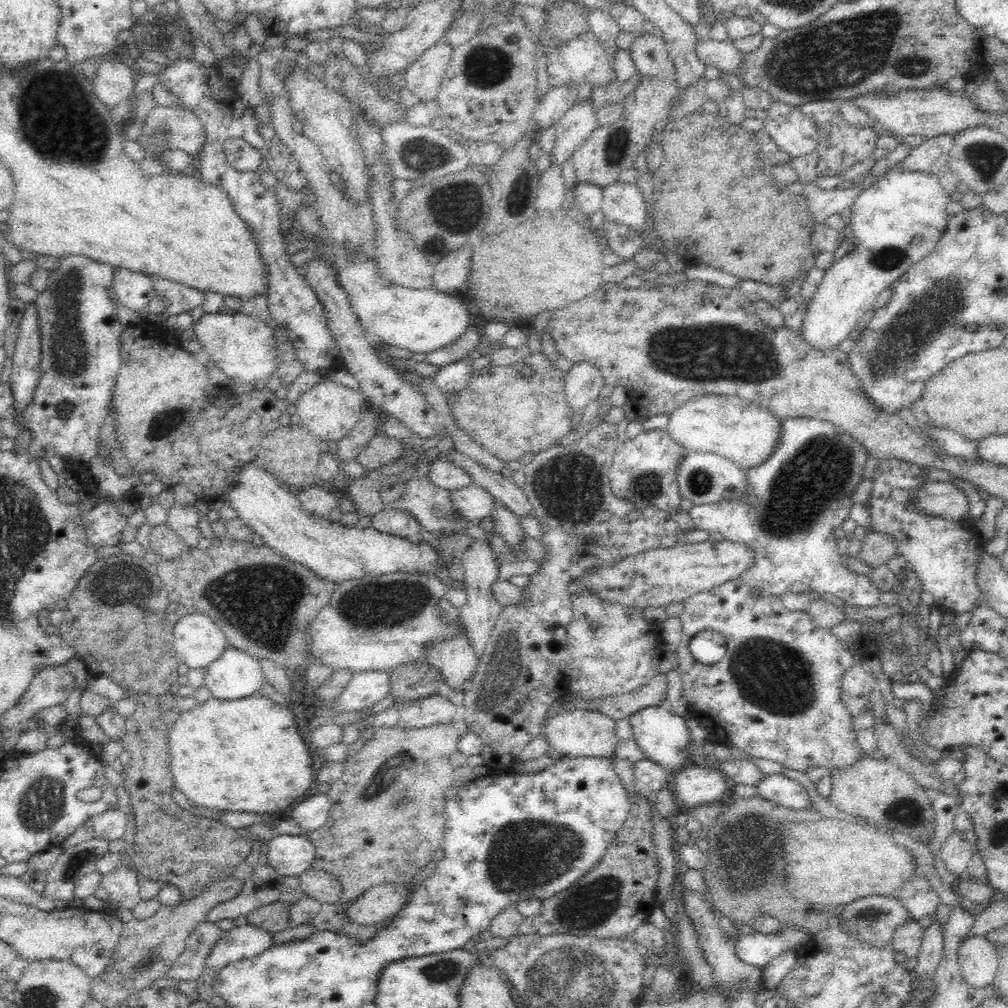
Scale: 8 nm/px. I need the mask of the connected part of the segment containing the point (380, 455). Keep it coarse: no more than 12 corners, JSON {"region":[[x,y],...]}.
{"region":[[380,433],[355,460],[370,471],[404,456],[402,443]]}

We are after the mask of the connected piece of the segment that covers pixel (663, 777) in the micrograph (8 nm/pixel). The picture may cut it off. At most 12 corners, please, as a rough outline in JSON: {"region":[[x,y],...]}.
{"region":[[653,760],[634,761],[640,795],[652,798],[670,782],[671,774]]}

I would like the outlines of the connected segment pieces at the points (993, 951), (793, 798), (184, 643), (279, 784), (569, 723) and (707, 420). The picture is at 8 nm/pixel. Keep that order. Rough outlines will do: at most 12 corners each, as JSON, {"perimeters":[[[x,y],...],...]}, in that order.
{"perimeters":[[[984,935],[966,938],[958,962],[975,990],[991,985],[999,946]],[[781,773],[766,774],[757,796],[790,810],[810,808],[804,786]],[[202,612],[173,624],[176,658],[206,668],[228,646]],[[261,693],[168,728],[173,787],[277,816],[316,786],[292,710]],[[560,710],[541,734],[566,757],[610,757],[615,720]],[[733,395],[700,396],[665,431],[743,469],[768,460],[783,420]]]}

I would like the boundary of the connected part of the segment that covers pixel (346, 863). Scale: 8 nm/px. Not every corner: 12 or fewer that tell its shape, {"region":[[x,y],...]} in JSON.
{"region":[[460,716],[380,727],[306,834],[354,903],[442,849]]}

